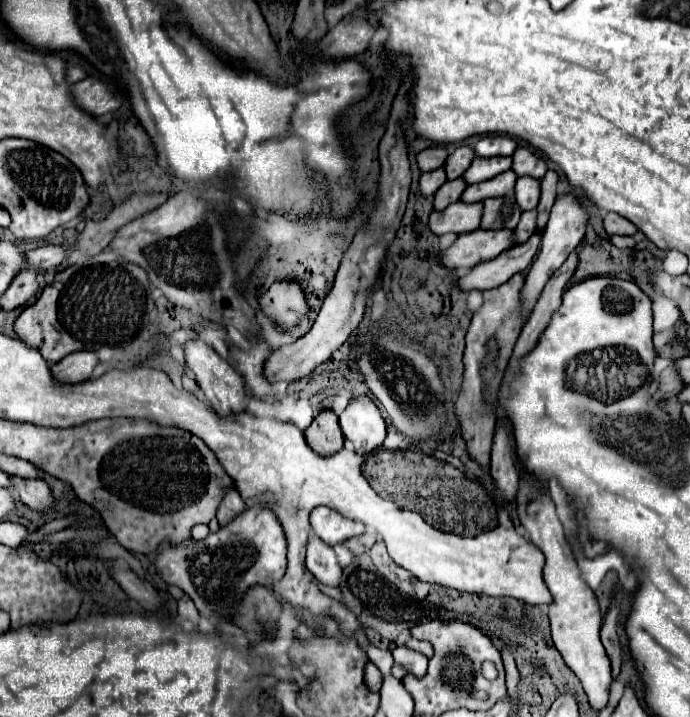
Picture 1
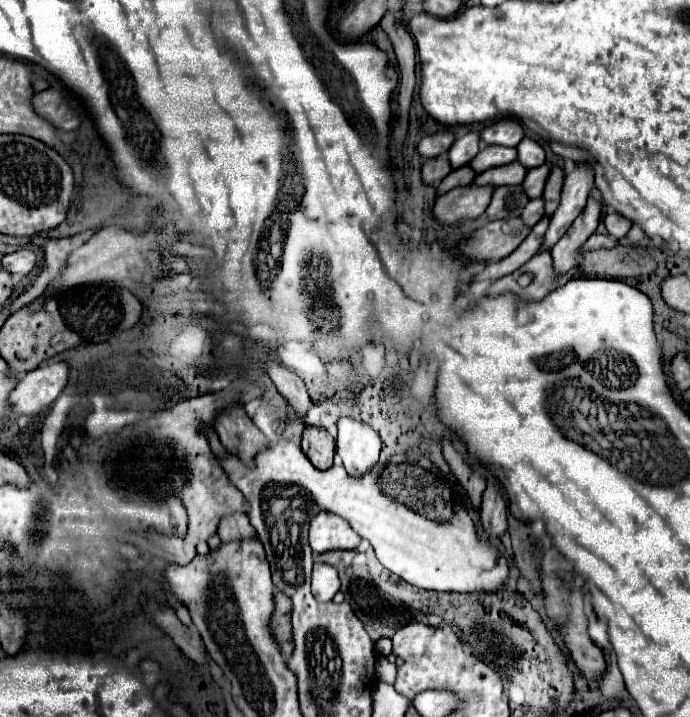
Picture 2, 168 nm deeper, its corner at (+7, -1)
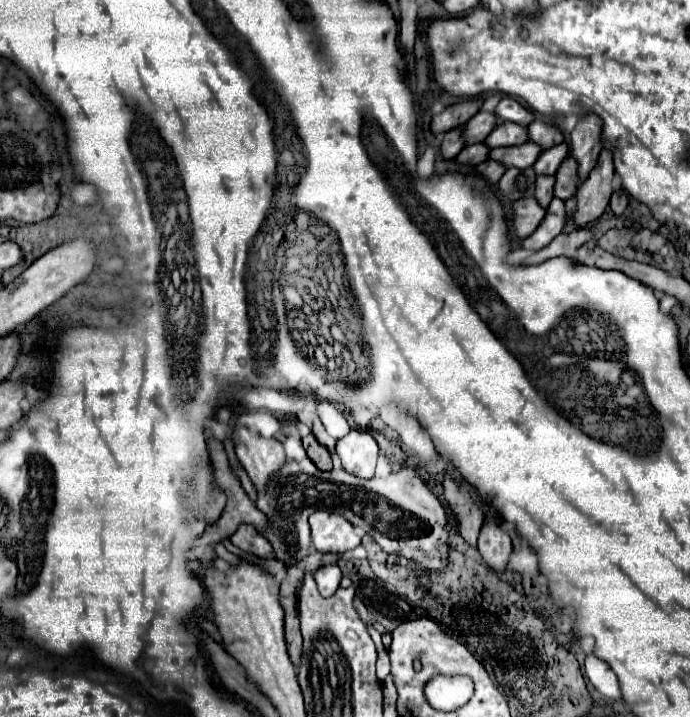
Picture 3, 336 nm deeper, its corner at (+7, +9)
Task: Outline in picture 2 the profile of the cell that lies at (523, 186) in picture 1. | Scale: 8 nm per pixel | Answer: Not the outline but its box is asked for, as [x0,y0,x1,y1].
[523,163,551,199]

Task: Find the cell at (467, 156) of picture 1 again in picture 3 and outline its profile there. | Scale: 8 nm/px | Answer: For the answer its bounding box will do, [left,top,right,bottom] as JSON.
[463,111,497,145]

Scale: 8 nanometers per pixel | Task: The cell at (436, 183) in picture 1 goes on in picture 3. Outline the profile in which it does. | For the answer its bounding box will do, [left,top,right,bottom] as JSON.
[441,129,463,159]

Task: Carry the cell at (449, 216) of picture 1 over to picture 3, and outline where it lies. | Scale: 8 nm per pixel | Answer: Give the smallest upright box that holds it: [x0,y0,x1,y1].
[475,159,505,185]

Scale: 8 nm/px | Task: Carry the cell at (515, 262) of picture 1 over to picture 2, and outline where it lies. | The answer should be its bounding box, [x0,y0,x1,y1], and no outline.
[475,217,549,279]

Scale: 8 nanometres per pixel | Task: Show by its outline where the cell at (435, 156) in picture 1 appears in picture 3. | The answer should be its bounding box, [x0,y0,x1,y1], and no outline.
[431,101,481,133]

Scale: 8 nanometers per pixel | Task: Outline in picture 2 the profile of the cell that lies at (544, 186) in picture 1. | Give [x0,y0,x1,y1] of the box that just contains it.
[543,167,563,215]

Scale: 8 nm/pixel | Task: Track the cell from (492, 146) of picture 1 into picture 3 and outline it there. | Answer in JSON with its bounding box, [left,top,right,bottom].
[495,97,535,127]

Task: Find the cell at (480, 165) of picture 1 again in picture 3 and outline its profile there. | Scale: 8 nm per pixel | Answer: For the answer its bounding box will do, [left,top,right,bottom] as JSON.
[485,123,527,149]

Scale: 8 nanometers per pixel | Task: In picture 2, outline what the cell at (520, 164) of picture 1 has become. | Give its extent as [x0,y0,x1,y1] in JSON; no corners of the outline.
[517,137,545,169]

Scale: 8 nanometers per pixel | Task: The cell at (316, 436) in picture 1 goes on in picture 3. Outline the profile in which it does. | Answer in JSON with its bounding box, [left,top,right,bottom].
[303,433,331,471]

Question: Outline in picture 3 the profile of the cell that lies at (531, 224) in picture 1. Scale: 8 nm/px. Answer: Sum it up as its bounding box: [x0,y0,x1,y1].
[535,177,553,209]

